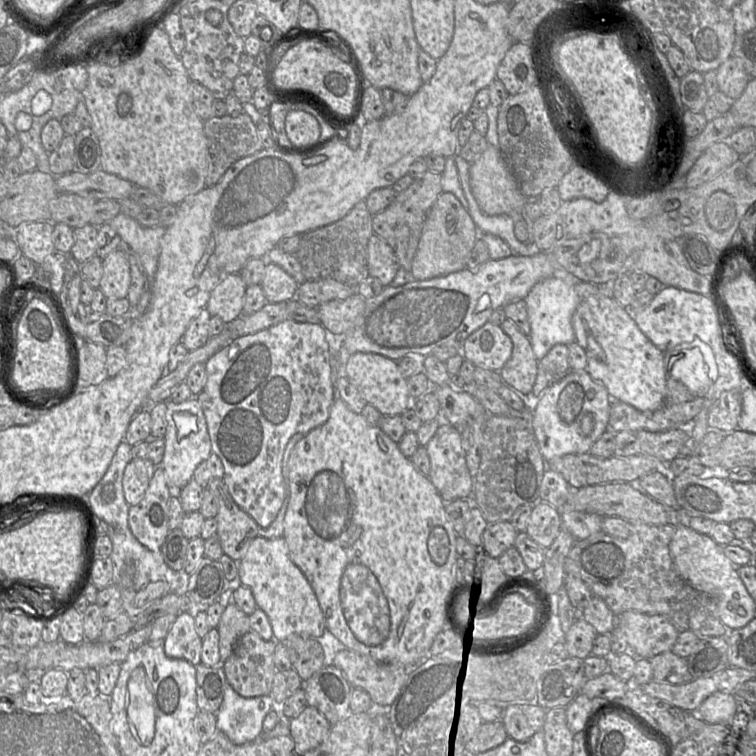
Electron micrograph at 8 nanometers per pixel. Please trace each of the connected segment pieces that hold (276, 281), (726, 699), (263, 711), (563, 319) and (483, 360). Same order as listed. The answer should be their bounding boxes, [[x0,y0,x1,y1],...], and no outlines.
[[261,263,298,303],[695,691,737,725],[216,684,277,745],[524,277,582,361],[461,322,513,373]]

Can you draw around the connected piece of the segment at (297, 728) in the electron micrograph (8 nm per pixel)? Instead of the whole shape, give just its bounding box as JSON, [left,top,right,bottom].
[288,706,331,752]

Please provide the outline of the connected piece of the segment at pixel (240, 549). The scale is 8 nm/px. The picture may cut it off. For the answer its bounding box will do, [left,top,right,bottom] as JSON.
[207,478,290,561]

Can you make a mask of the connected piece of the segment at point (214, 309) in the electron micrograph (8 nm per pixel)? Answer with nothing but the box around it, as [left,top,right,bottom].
[206,273,247,323]

